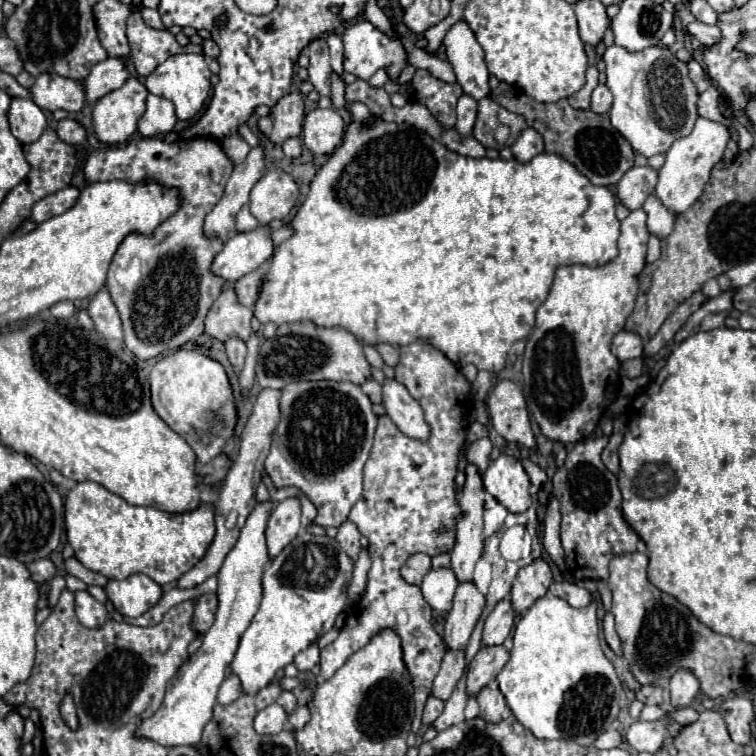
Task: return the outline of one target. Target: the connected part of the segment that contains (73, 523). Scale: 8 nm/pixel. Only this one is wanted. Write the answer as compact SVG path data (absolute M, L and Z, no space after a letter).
M94 481L78 483L68 493L64 507L66 507L64 511L66 541L74 549L74 557L84 567L90 567L90 571L98 571L108 579L126 579L134 573L144 573L160 585L178 581L182 573L190 571L204 557L216 531L214 511L210 507L200 505L196 511L188 511L188 513L166 513L154 507L134 507Z

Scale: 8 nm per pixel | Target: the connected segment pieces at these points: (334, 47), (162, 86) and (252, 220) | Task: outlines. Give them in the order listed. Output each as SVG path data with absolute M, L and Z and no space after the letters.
M330 33L326 37L326 43L330 47L330 59L332 59L332 69L342 75L342 39L336 35L336 33Z
M178 53L168 57L162 65L158 65L144 81L144 85L148 87L150 93L158 95L158 97L166 97L174 103L176 107L176 117L182 121L192 119L202 107L204 101L208 99L210 93L210 69L208 63L204 59L204 55L194 55L194 53Z
M244 205L244 207L238 211L238 217L236 217L236 229L238 229L238 231L252 231L254 227L258 227L258 221L256 221L256 217L250 213L248 205Z

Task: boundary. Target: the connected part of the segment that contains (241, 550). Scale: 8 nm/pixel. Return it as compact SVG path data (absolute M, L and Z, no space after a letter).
M262 501L256 503L252 513L246 519L246 525L240 531L240 537L232 551L226 555L222 569L218 571L218 611L214 625L206 631L202 637L202 647L192 655L174 675L174 679L168 683L164 703L160 709L148 717L142 719L138 725L136 735L144 739L152 739L164 747L176 747L176 745L198 745L202 737L204 725L212 719L212 709L216 703L216 693L220 683L226 679L228 667L234 659L234 651L238 649L238 641L246 627L250 625L250 619L260 607L262 601L262 573L268 557L266 547L266 523L272 513L274 503Z

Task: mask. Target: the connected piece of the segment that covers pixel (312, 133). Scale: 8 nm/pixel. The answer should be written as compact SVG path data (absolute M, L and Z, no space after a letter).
M316 107L304 119L304 145L318 155L330 155L344 137L344 121L336 109Z

